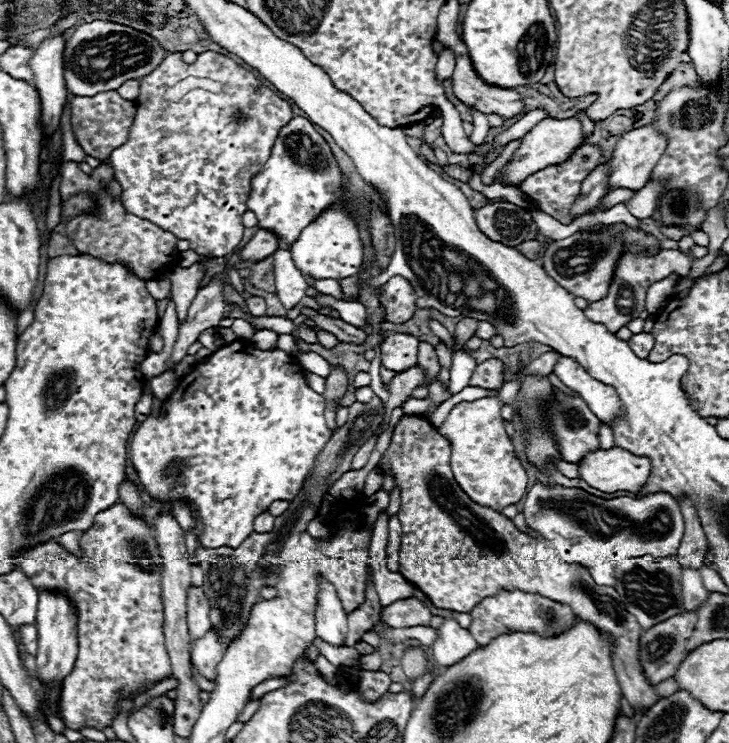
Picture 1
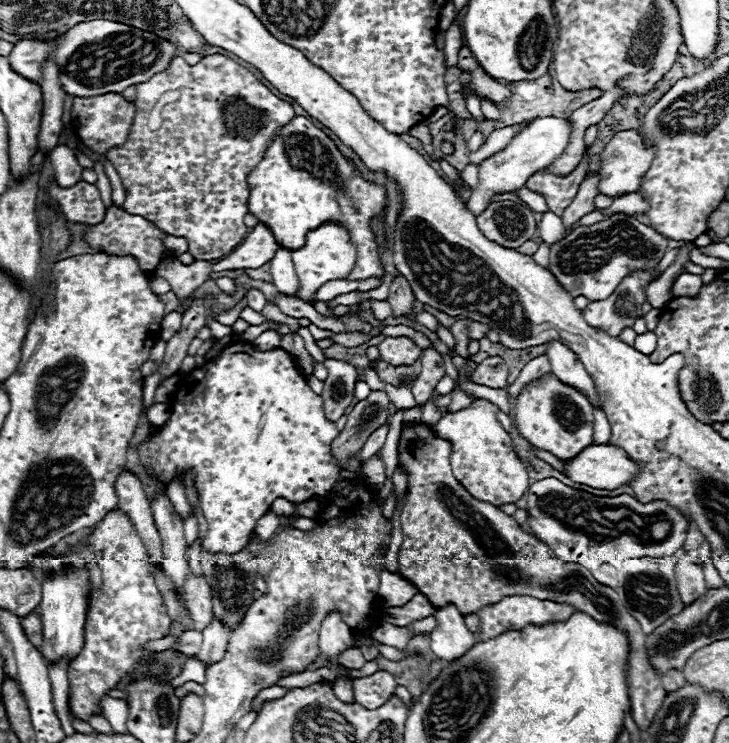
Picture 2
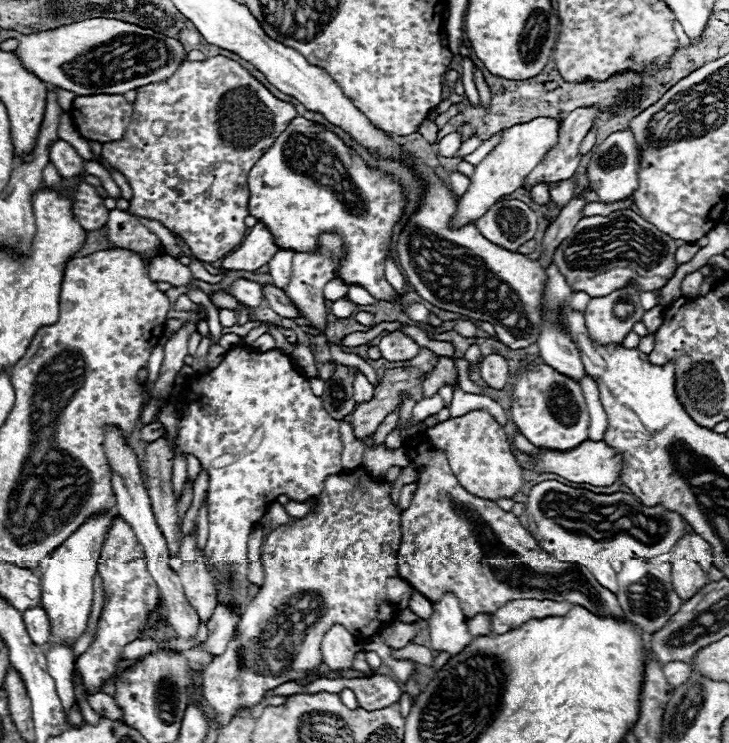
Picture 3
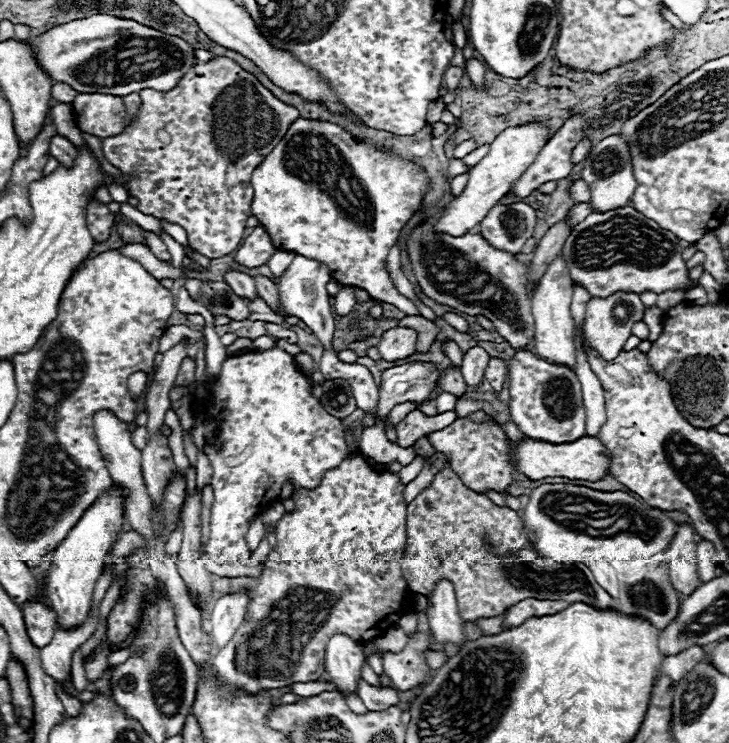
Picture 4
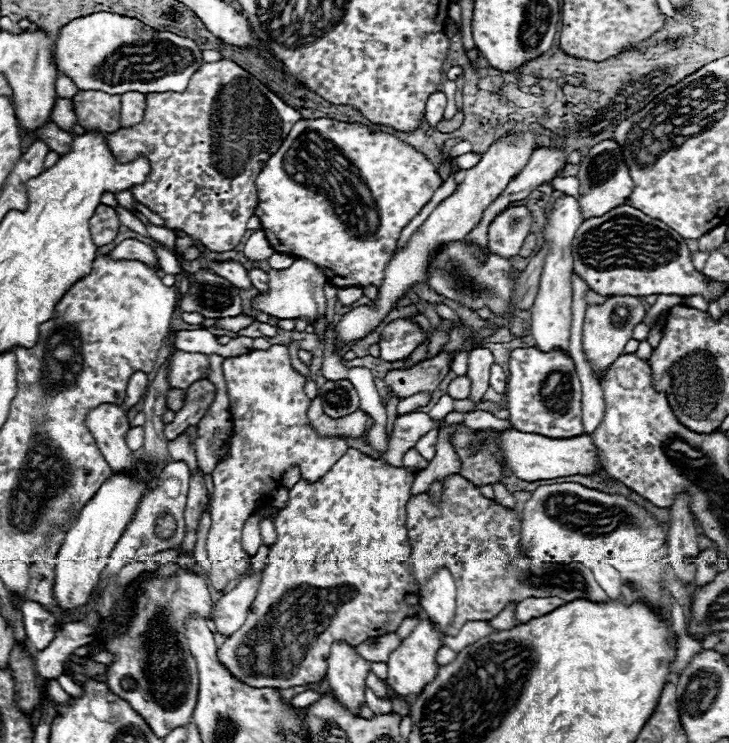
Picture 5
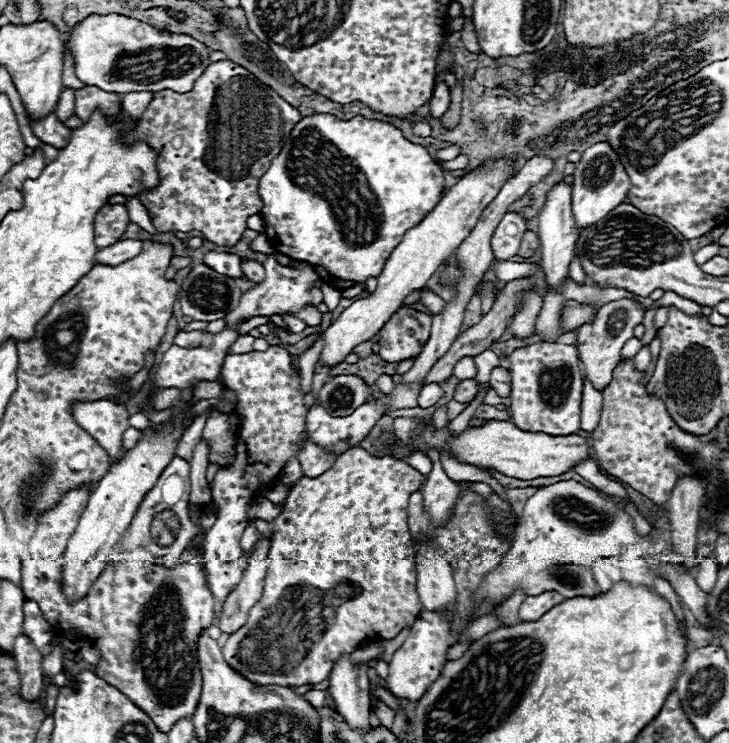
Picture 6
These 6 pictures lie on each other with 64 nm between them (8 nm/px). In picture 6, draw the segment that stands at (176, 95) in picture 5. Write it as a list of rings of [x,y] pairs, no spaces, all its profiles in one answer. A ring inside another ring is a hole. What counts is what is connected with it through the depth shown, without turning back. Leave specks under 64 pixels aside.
[[[230,60],[208,64],[204,74],[194,82],[192,90],[186,94],[168,90],[156,92],[148,108],[144,110],[138,126],[132,132],[124,134],[126,144],[144,140],[152,144],[152,148],[156,148],[158,152],[156,168],[160,184],[156,188],[140,192],[138,196],[146,210],[156,216],[154,226],[160,232],[196,230],[216,246],[234,246],[246,230],[246,220],[262,210],[262,200],[258,196],[260,176],[268,170],[270,162],[286,144],[294,124],[300,120],[302,116],[294,106],[282,100],[272,88],[262,84],[246,68]]]

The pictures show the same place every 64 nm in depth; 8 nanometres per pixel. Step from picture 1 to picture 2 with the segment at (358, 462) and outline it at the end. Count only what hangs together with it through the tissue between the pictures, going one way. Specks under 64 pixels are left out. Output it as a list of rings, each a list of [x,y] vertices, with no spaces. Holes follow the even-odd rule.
[[[380,426],[376,432],[372,432],[372,436],[368,436],[368,440],[364,442],[362,450],[360,450],[360,464],[364,464],[368,458],[372,458],[382,446],[384,446],[384,440],[386,440],[386,432],[388,432],[388,426]]]

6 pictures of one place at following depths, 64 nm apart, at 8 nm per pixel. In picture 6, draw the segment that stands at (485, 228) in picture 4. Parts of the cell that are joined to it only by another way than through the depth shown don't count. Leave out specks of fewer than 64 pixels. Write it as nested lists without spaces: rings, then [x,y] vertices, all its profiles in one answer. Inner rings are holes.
[[[506,212],[496,232],[492,234],[492,252],[498,260],[508,260],[518,254],[524,232],[528,230],[526,220],[518,212]]]

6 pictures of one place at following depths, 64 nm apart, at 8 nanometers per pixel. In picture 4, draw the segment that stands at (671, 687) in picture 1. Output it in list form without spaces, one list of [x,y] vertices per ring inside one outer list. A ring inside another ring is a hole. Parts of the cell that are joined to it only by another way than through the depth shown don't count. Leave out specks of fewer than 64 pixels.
[[[692,646],[678,656],[670,656],[662,662],[662,672],[672,680],[680,682],[700,660],[704,658],[704,650],[700,646]]]

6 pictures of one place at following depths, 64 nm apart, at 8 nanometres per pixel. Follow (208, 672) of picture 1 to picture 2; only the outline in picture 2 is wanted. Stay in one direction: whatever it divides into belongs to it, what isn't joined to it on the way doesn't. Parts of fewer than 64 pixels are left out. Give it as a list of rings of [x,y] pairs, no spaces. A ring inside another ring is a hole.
[[[212,620],[204,632],[202,632],[202,646],[200,646],[200,652],[196,654],[198,660],[204,664],[204,668],[210,668],[212,664],[216,664],[216,660],[222,660],[224,658],[224,652],[226,652],[226,644],[230,640],[230,630]]]

